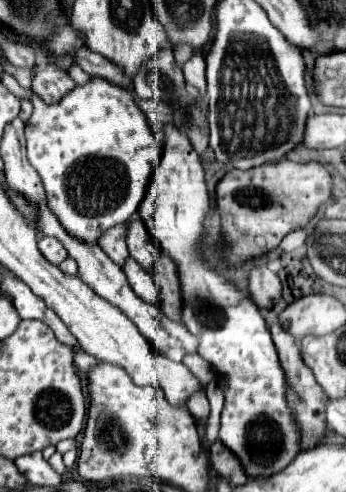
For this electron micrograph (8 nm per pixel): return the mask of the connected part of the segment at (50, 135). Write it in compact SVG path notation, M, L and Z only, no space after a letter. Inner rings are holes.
M91 76L87 84L77 84L65 94L65 98L61 98L61 102L45 104L37 94L33 94L31 102L35 110L25 124L27 156L29 164L43 180L49 208L69 234L85 242L97 242L107 228L127 222L137 212L141 200L145 198L149 176L153 174L163 150L163 132L151 130L147 114L143 114L135 104L133 90L117 86L101 76Z

